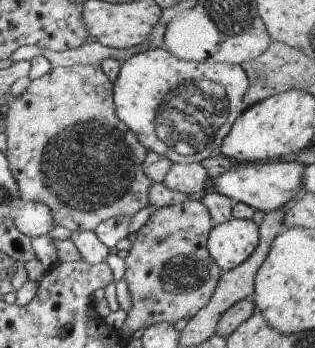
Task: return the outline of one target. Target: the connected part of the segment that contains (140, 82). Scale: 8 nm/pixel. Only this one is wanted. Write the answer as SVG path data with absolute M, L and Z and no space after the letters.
M149 48L138 54L127 54L112 82L118 119L148 151L167 157L173 164L201 162L204 158L220 153L218 149L221 149L223 139L245 110L244 94L249 86L248 76L241 64L210 60L186 61L162 48Z

